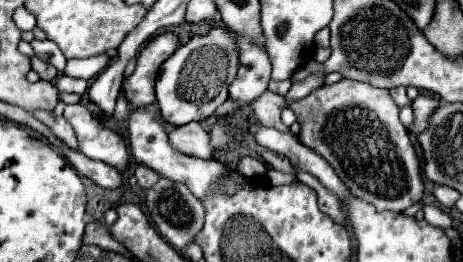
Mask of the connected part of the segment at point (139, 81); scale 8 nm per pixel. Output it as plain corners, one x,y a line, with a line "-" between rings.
165,32
155,36
137,56
135,72
123,82
125,96
129,106
145,106
155,102
155,80
161,64
177,50
179,38
173,32

